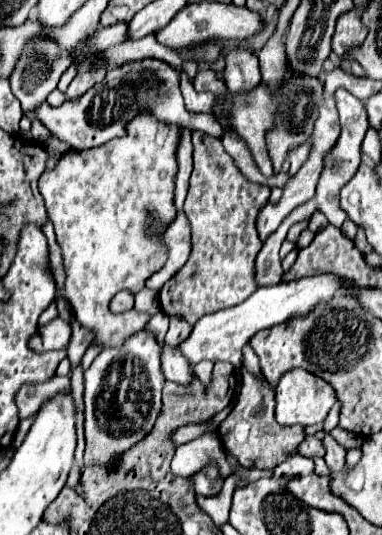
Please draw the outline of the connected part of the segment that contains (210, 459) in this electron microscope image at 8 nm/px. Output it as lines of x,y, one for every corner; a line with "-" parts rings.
232,405
227,406
224,410
217,413
205,434
201,434
199,438
177,446
177,452
173,456
171,462
171,470
177,476
193,476
197,472
201,472
205,466
217,464
217,468
221,470
221,478
227,478
231,474
235,474
235,466
227,462
225,452
221,448
221,442
215,435
219,424
229,415

